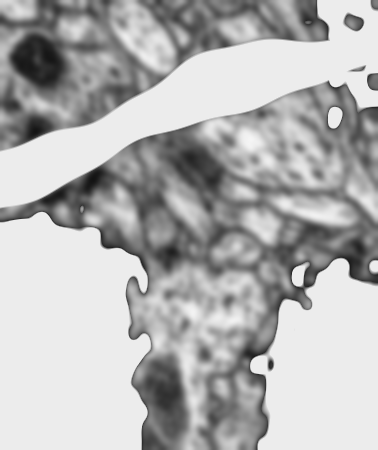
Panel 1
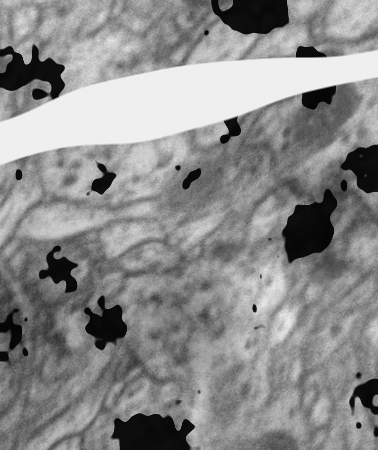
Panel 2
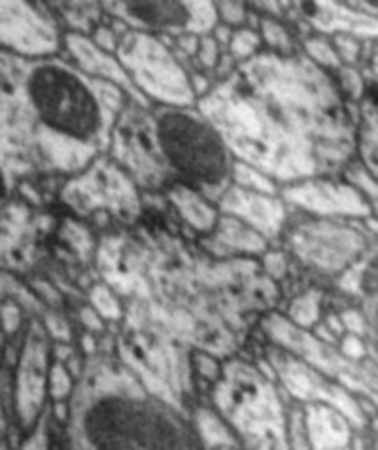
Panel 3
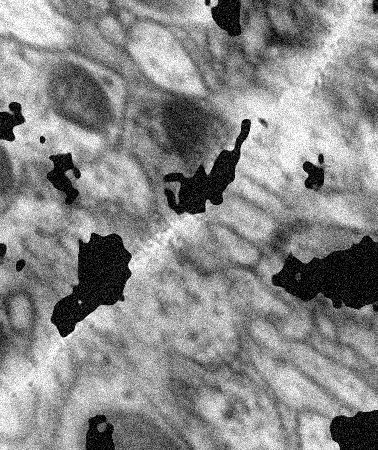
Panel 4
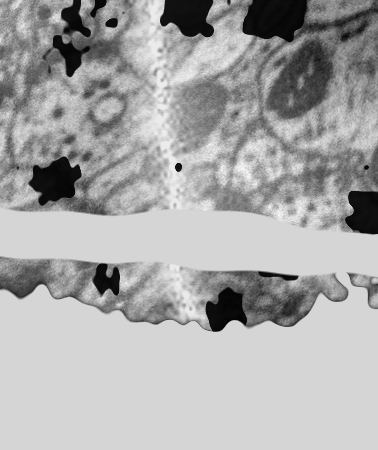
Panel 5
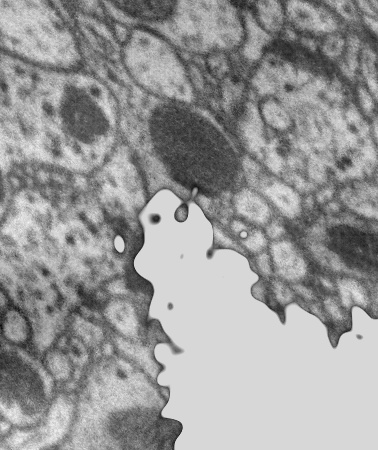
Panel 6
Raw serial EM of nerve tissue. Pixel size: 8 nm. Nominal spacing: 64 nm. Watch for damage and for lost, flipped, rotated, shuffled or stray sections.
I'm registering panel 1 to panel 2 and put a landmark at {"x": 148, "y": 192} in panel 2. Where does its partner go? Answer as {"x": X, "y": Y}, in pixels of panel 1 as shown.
{"x": 241, "y": 172}

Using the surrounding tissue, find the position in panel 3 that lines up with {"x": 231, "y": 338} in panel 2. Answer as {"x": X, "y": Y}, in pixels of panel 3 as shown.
{"x": 151, "y": 308}

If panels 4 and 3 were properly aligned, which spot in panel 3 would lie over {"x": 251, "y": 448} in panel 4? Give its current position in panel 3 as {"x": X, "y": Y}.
{"x": 259, "y": 438}

